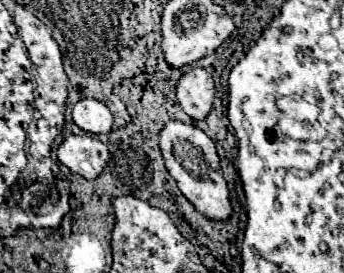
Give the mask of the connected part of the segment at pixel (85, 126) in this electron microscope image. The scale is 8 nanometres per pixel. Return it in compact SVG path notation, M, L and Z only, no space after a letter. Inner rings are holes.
M83 98L73 106L73 122L87 134L107 134L113 126L113 114L103 102Z

